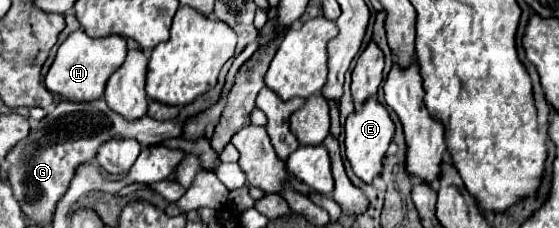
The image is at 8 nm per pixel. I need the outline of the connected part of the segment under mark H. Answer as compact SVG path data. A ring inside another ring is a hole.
M85 31L71 33L57 49L55 61L45 77L45 87L51 93L59 93L63 99L69 101L93 101L103 97L107 79L121 67L123 59L127 55L125 37L121 35L109 35L101 39L93 39L85 35Z

